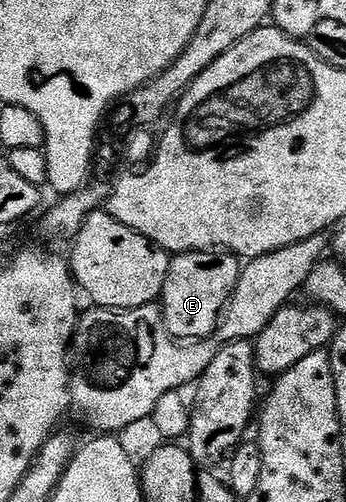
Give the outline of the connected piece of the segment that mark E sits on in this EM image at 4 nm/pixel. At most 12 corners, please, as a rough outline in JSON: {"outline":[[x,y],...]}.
{"outline":[[229,252],[173,255],[160,299],[175,340],[209,339],[241,275]]}

